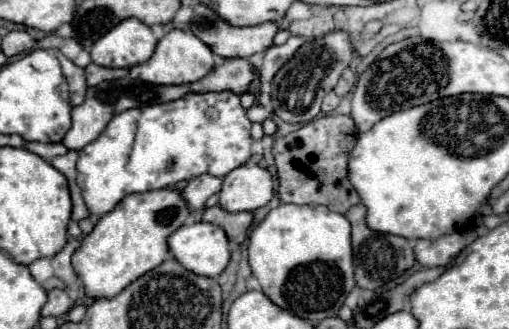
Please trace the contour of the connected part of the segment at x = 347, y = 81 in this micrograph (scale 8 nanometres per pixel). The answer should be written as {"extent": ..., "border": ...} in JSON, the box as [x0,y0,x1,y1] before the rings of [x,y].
{"extent":[335,69,357,97],"border":[[[347,69],[347,71],[343,71],[339,83],[335,85],[335,93],[337,93],[339,97],[343,97],[343,95],[347,95],[347,93],[355,87],[355,83],[357,83],[357,75],[355,75],[351,69]]]}

